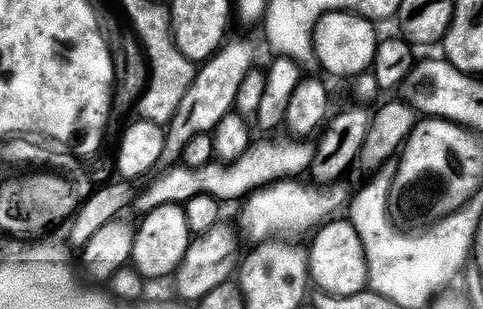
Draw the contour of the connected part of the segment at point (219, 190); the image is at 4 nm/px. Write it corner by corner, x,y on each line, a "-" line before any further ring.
303,138
263,139
267,140
261,141
260,144
259,141
252,143
251,148
245,150
245,154
241,154
241,158
230,162
212,162
203,168
176,166
160,171
150,181
152,184
144,192
142,189
136,195
134,211
146,214
170,204
185,206
198,196
212,196
214,200
220,202
239,199
242,201
251,193
259,191
260,188
266,188
268,184
278,184
281,180
294,180
302,177
302,172
303,174
310,173
316,151
314,143
309,144
311,142

